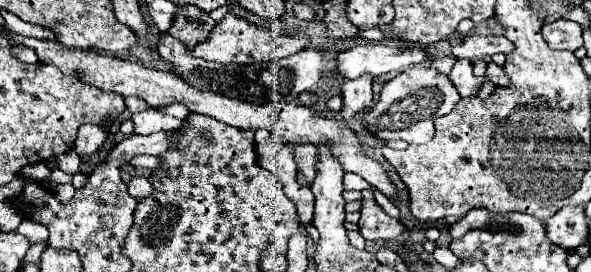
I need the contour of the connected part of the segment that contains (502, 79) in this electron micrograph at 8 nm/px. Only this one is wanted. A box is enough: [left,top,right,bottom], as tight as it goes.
[484,63,506,85]

